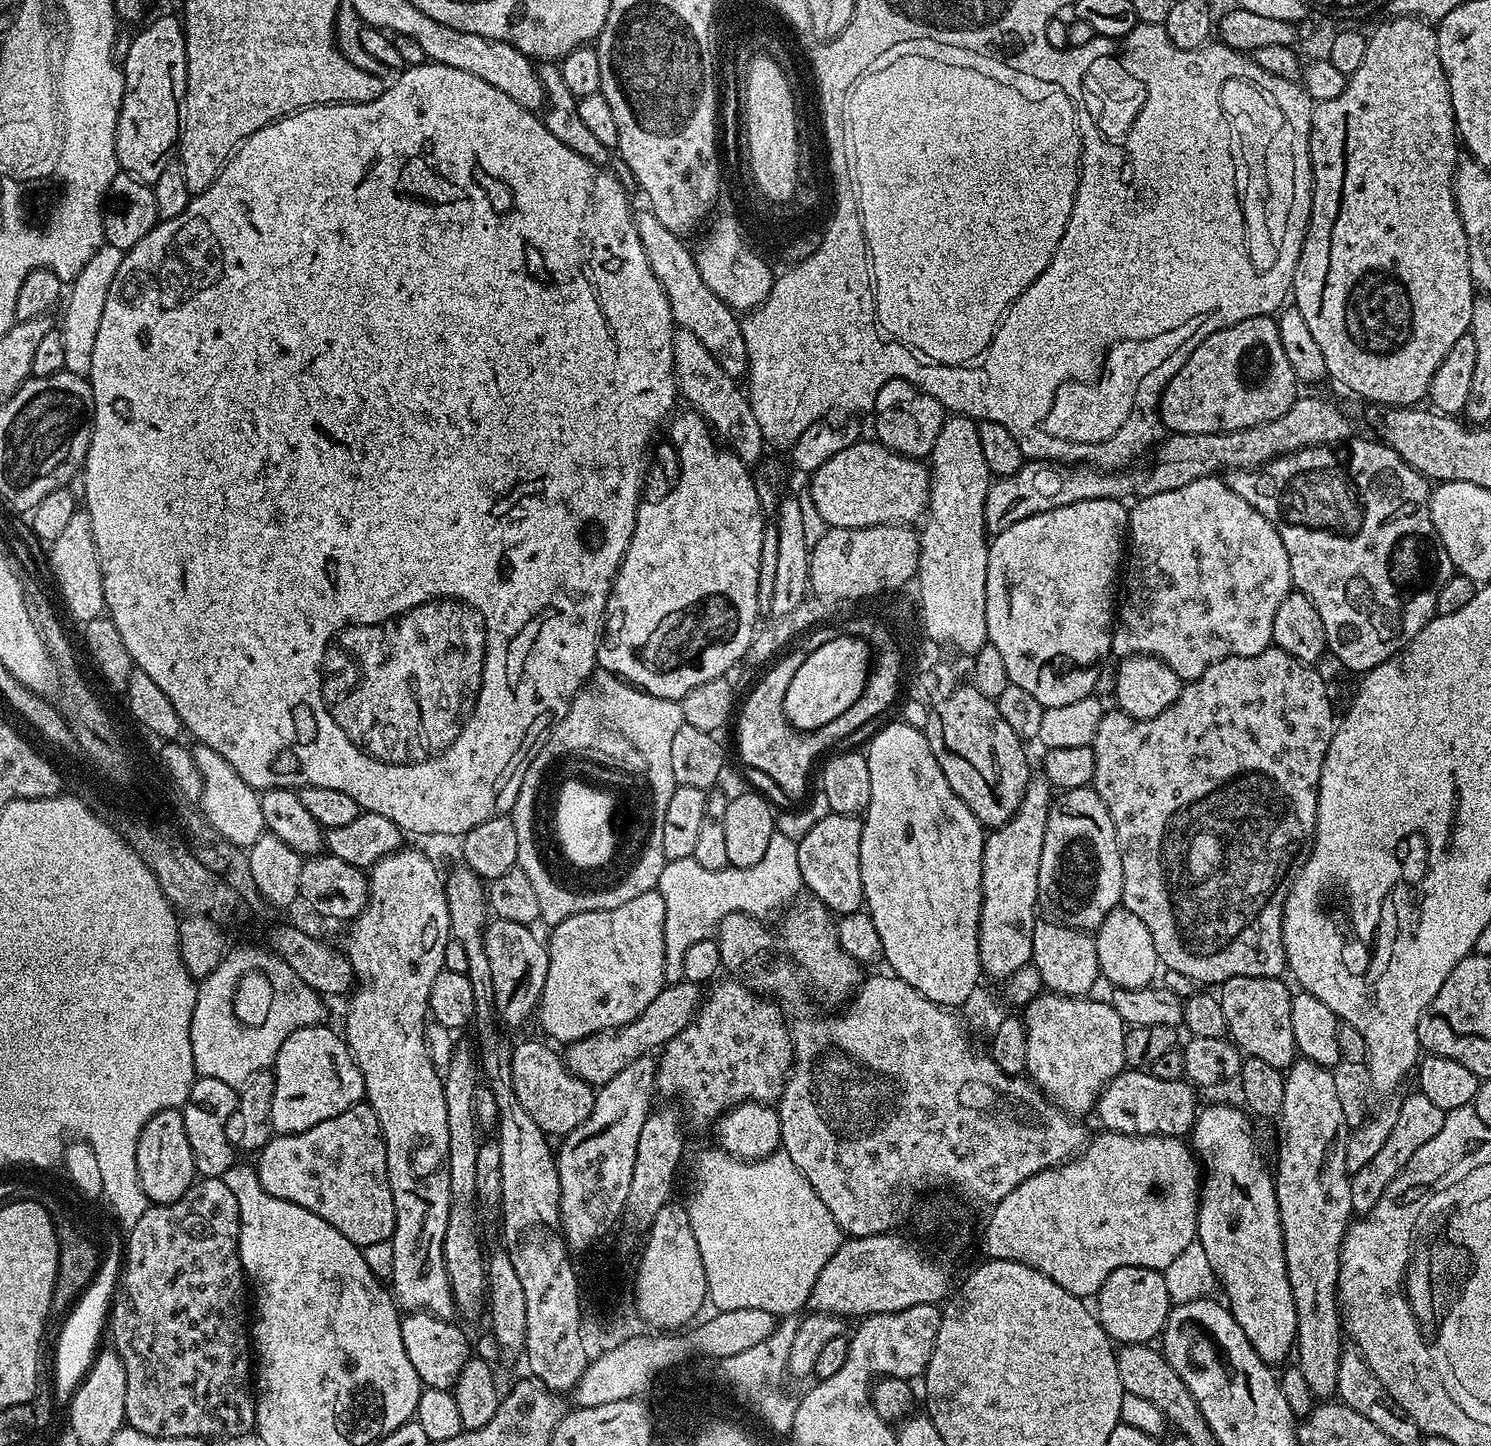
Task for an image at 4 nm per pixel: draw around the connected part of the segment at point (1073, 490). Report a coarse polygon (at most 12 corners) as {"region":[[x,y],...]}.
{"region":[[1297,398],[1233,432],[1168,434],[1127,488],[1088,462],[1028,460],[993,479],[995,534],[1083,500],[1162,494],[1353,435],[1340,408]]}

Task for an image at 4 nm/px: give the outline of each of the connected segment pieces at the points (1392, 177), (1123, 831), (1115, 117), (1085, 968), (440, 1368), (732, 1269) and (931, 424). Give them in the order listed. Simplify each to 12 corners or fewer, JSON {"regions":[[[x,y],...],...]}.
{"regions":[[[1436,28],[1312,109],[1290,296],[1329,377],[1419,405],[1472,326]],[[1269,646],[1098,722],[1122,904],[1280,978],[1338,723]],[[1116,56],[1094,58],[1070,102],[1108,144],[1125,145],[1144,84]],[[1037,919],[1044,988],[1083,996],[1101,979],[1091,931]],[[409,1311],[400,1325],[421,1385],[455,1389],[470,1359],[456,1322]],[[782,1150],[686,1200],[713,1309],[791,1317],[842,1233]],[[909,380],[876,395],[875,439],[931,457],[946,410]]]}

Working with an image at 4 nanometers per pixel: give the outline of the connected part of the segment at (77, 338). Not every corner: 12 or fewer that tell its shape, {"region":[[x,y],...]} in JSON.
{"region":[[105,243],[71,281],[65,369],[88,377],[121,245]]}

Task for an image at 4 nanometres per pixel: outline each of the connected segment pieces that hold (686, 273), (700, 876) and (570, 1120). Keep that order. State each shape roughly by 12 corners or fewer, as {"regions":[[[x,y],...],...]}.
{"regions":[[[637,211],[673,323],[726,374],[747,375],[742,322],[698,271],[687,241]],[[776,831],[762,862],[705,870],[669,860],[663,978],[728,912],[768,918],[801,895],[796,841]],[[551,1043],[513,1047],[514,1090],[544,1133],[586,1122],[593,1085]]]}

